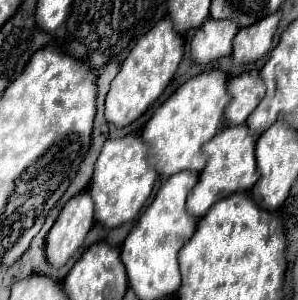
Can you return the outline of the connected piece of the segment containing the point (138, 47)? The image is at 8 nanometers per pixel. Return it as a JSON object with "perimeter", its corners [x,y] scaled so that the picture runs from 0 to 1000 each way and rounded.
{"perimeter":[[[547,60],[487,113],[433,173],[419,207],[406,213],[399,247],[372,273],[372,300],[359,307],[352,340],[352,393],[359,407],[386,420],[433,420],[453,407],[560,293],[574,273],[601,207],[614,193],[614,127],[581,100],[581,73],[567,60]]]}

